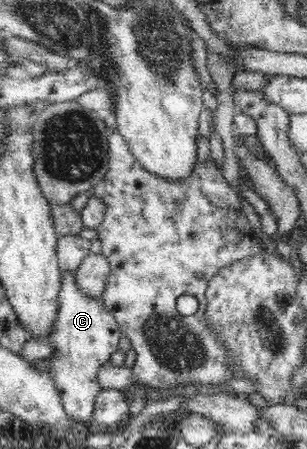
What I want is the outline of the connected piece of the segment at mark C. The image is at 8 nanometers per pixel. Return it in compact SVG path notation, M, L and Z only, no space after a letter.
M61 269L61 292L58 298L56 324L44 338L51 347L52 356L46 357L48 375L60 393L65 411L78 423L90 428L93 422L94 403L101 392L99 370L118 350L120 329L112 313L106 310L100 298L92 298L80 290L76 273Z

